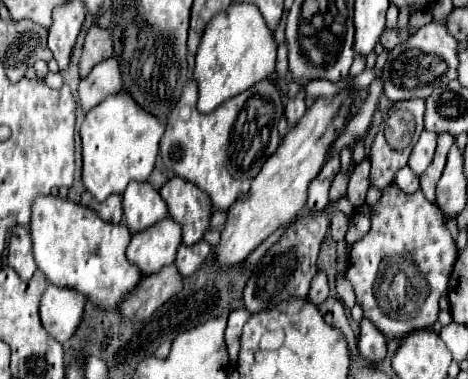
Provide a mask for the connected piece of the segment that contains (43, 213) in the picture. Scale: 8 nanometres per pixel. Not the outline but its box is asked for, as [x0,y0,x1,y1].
[31,197,141,313]

